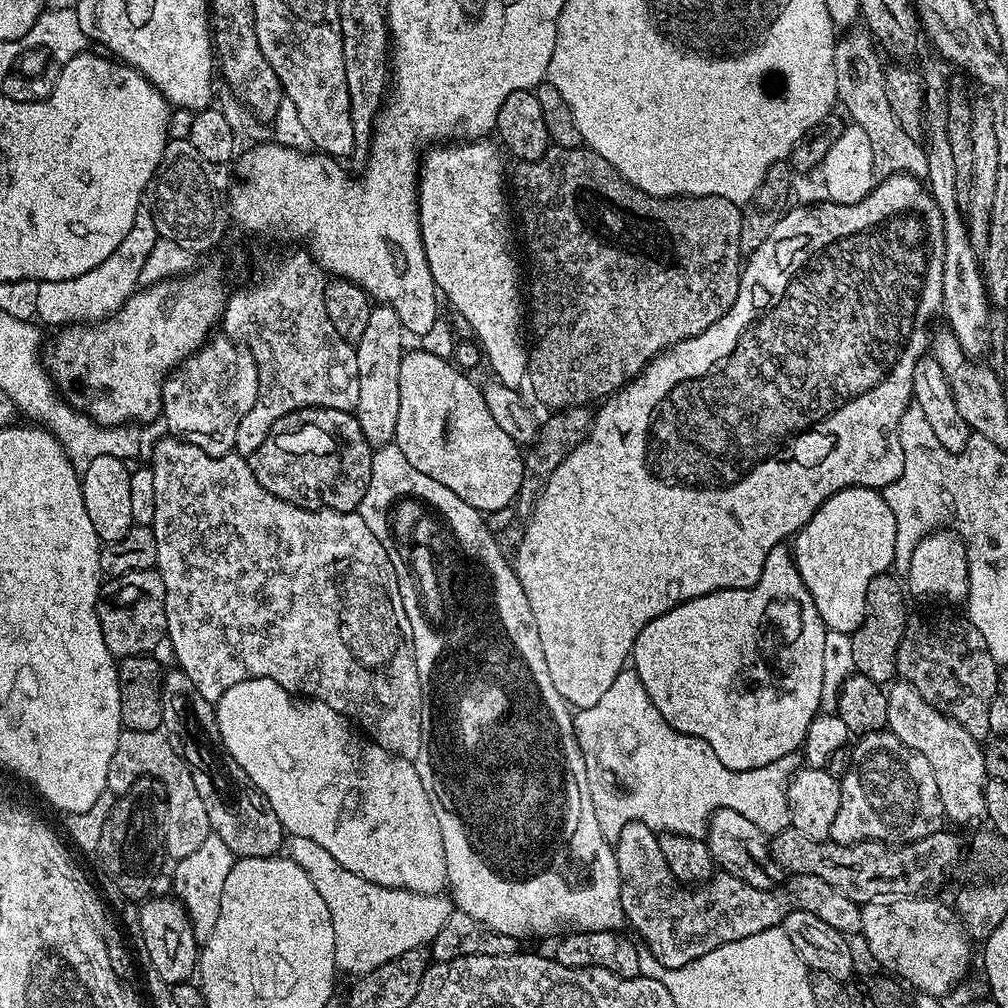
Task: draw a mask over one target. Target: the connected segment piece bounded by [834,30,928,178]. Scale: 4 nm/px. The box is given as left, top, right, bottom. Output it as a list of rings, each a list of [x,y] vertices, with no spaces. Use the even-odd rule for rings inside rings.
[[[848,32],[839,37],[834,50],[834,70],[836,71],[836,98],[839,107],[848,111],[847,119],[866,130],[870,138],[870,150],[874,154],[874,167],[880,174],[903,174],[917,178],[927,177],[928,163],[926,148],[917,137],[902,130],[902,122],[890,110],[886,99],[885,65],[876,57],[878,45],[871,32]]]

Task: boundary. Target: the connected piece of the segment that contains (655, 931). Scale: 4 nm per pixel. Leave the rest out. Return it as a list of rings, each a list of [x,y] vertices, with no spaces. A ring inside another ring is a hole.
[[[628,821],[626,826],[622,827],[621,833],[614,839],[614,851],[620,875],[623,919],[637,932],[635,935],[639,943],[664,968],[681,968],[702,958],[702,954],[710,954],[710,950],[726,942],[738,942],[738,938],[750,938],[750,934],[762,934],[762,930],[767,928],[779,928],[788,913],[793,910],[814,914],[822,918],[826,926],[834,926],[834,930],[849,938],[859,937],[862,930],[861,905],[846,898],[842,890],[834,890],[830,882],[822,882],[822,878],[792,876],[785,892],[750,886],[742,882],[742,878],[734,878],[722,871],[717,871],[709,880],[695,887],[682,884],[674,878],[674,874],[670,874],[666,866],[666,858],[660,849],[660,836],[642,821]]]

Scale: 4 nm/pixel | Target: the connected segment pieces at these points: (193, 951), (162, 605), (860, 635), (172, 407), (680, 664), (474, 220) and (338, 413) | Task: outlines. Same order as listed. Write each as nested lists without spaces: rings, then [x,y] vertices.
[[[153,895],[140,908],[140,940],[152,968],[168,986],[191,981],[198,972],[198,943],[184,905],[171,895]]]
[[[155,568],[134,570],[130,574],[122,574],[105,579],[100,586],[100,598],[96,601],[98,622],[102,626],[102,638],[106,638],[106,646],[114,658],[125,656],[142,656],[155,653],[156,647],[166,640],[166,586],[162,586],[162,578]]]
[[[880,575],[870,582],[866,592],[865,618],[851,635],[856,672],[881,686],[887,685],[896,676],[899,643],[902,642],[910,615],[910,608],[904,601],[905,585],[901,581],[899,584],[890,575]]]
[[[216,334],[195,354],[187,356],[164,379],[162,420],[168,423],[167,431],[171,435],[198,446],[198,450],[206,450],[206,454],[211,456],[226,456],[235,449],[234,437],[238,434],[238,426],[257,398],[258,366],[250,350],[227,334]]]
[[[781,546],[770,550],[770,554],[766,558],[766,566],[762,566],[762,574],[754,587],[727,588],[711,592],[705,596],[694,598],[690,602],[682,602],[678,606],[674,606],[674,610],[646,622],[646,626],[642,626],[642,634],[638,634],[632,647],[630,664],[638,674],[650,702],[654,702],[658,714],[662,714],[664,721],[674,731],[692,735],[697,740],[708,743],[710,749],[714,750],[714,754],[718,756],[718,762],[722,762],[722,766],[735,772],[749,772],[755,768],[766,766],[770,762],[778,762],[778,758],[786,758],[803,749],[806,730],[810,730],[810,722],[813,718],[821,715],[824,703],[822,657],[828,631],[818,614],[818,608],[814,604],[810,590],[806,588],[806,584],[802,580],[802,574],[796,569],[793,553],[787,547]]]
[[[472,138],[467,142],[448,142],[443,146],[432,146],[423,153],[420,171],[418,173],[418,214],[420,215],[420,233],[422,234],[422,246],[426,250],[426,262],[430,266],[432,283],[440,292],[456,307],[456,312],[472,327],[475,343],[480,345],[480,350],[486,364],[492,367],[492,372],[499,383],[519,389],[525,383],[528,374],[528,348],[520,345],[520,296],[522,300],[522,284],[520,288],[520,272],[516,269],[516,256],[512,253],[512,228],[514,232],[514,220],[508,217],[510,212],[510,200],[506,195],[506,172],[504,176],[504,164],[500,161],[501,149],[495,143],[487,144],[484,138]]]
[[[299,408],[282,418],[278,418],[278,422],[274,422],[274,426],[270,430],[266,442],[262,442],[262,446],[258,446],[258,450],[254,450],[254,454],[247,457],[247,461],[250,470],[254,474],[254,478],[258,478],[260,485],[266,490],[270,490],[270,494],[282,498],[282,502],[290,502],[299,508],[309,508],[312,512],[319,512],[321,510],[329,512],[354,512],[359,509],[362,502],[362,494],[366,494],[366,486],[370,486],[370,462],[372,461],[373,451],[373,445],[368,443],[366,434],[362,434],[362,426],[352,412],[343,412],[342,410],[334,410],[333,408]]]

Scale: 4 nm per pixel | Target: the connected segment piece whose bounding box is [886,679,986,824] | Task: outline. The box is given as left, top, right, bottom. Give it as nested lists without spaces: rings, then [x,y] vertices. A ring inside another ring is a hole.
[[[897,679],[887,689],[887,731],[894,733],[910,750],[922,754],[934,770],[934,782],[938,782],[938,794],[942,798],[945,817],[956,824],[968,824],[984,816],[984,785],[986,766],[981,741],[975,740],[958,722],[939,712],[912,684]]]

